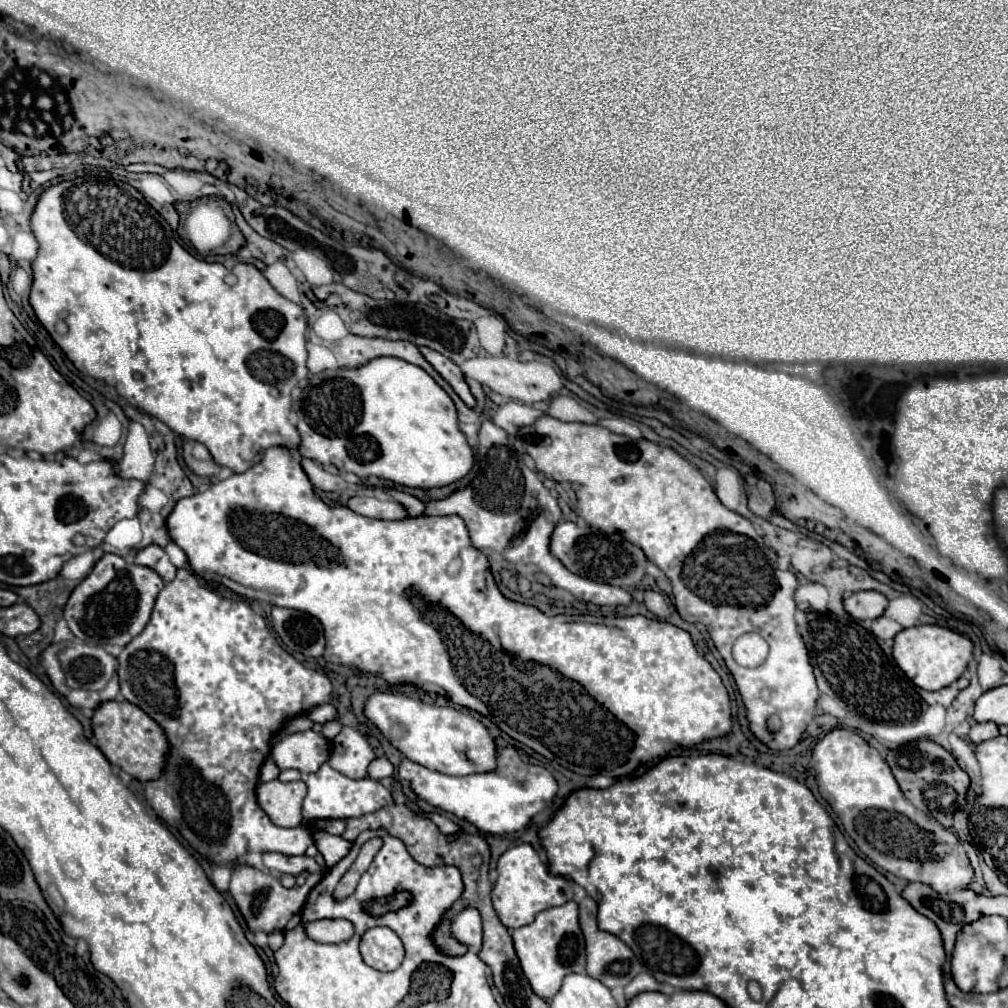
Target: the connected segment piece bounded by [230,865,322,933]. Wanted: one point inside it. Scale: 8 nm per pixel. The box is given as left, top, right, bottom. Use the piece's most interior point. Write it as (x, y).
(266, 905)

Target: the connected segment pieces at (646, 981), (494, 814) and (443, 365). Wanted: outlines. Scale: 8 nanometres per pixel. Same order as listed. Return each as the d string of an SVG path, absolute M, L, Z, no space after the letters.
M640 973L638 977L634 977L634 981L630 981L626 987L624 987L624 995L626 995L626 1001L630 1001L632 997L636 997L638 993L646 993L646 991L660 991L662 985L650 975L650 973Z
M514 747L498 749L498 769L492 773L480 773L480 775L466 775L466 777L452 777L438 771L430 771L406 757L402 757L398 765L398 775L406 781L410 781L410 789L430 803L432 807L438 807L442 811L448 811L456 815L458 819L464 819L472 823L482 833L492 835L506 835L522 831L528 821L544 807L550 805L554 793L556 793L556 781L544 767L534 767L522 763L520 755Z
M420 347L420 351L424 353L424 357L430 361L430 365L434 365L434 369L450 383L450 387L458 393L458 397L468 405L468 407L474 407L474 397L472 397L472 393L470 393L470 389L468 389L468 385L466 385L466 381L464 381L464 375L462 375L462 371L460 371L460 367L456 365L456 363L452 363L448 357L444 357L444 355L440 355L440 353L434 353L432 349L428 351L428 349L422 349Z

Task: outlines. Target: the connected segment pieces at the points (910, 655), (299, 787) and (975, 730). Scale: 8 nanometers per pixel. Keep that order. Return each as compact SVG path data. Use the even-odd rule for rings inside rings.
M916 625L902 629L894 637L892 657L902 673L914 681L916 687L926 691L938 691L952 685L972 659L972 641L952 629L940 625Z
M278 779L258 787L258 805L278 827L302 825L302 799L306 797L306 783L280 783Z
M976 723L970 729L970 739L974 743L984 743L984 741L994 739L994 737L998 737L998 725L996 723Z

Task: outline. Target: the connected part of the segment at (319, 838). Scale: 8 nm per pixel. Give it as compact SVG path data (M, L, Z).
M316 831L314 833L314 845L322 853L328 869L332 869L350 851L350 847L352 847L346 839L338 837L338 835L324 833L324 831Z

